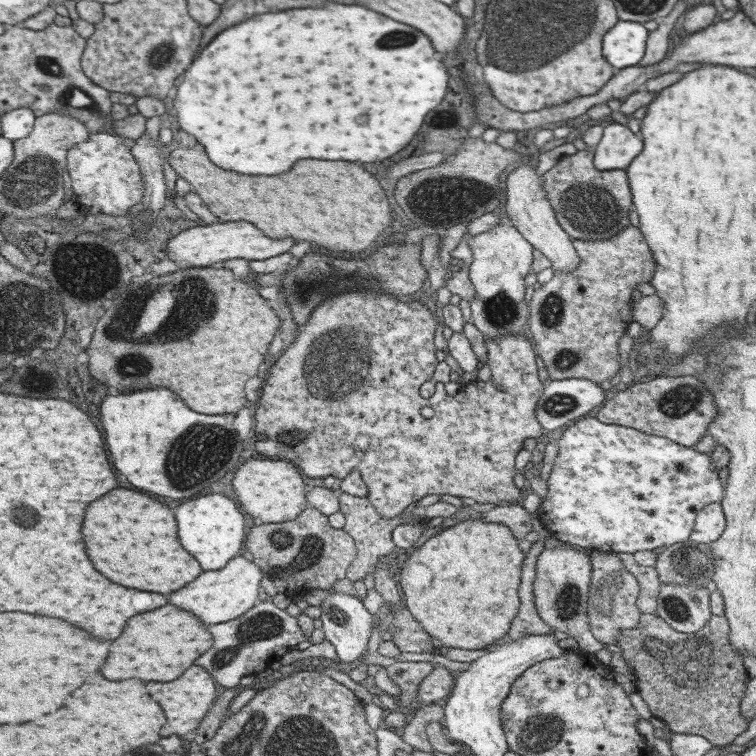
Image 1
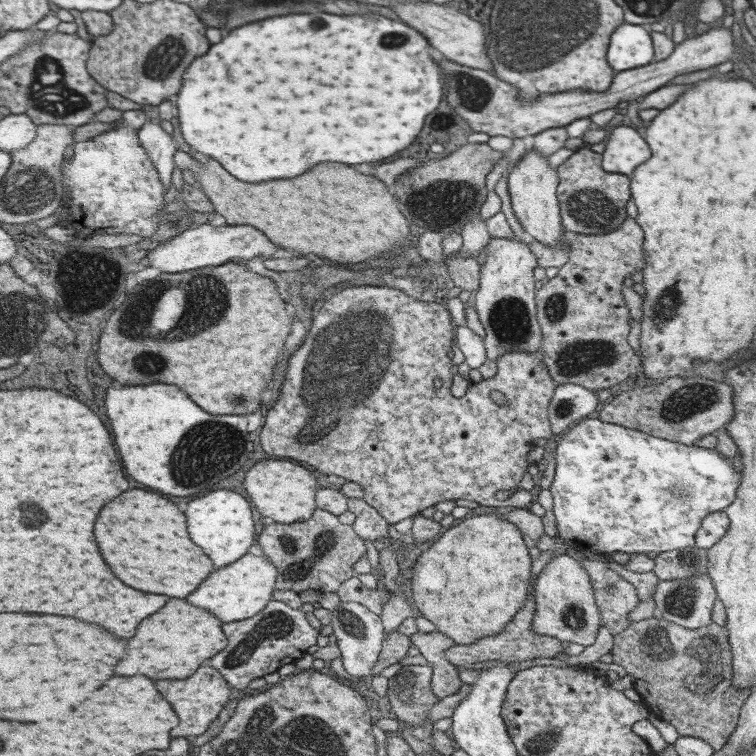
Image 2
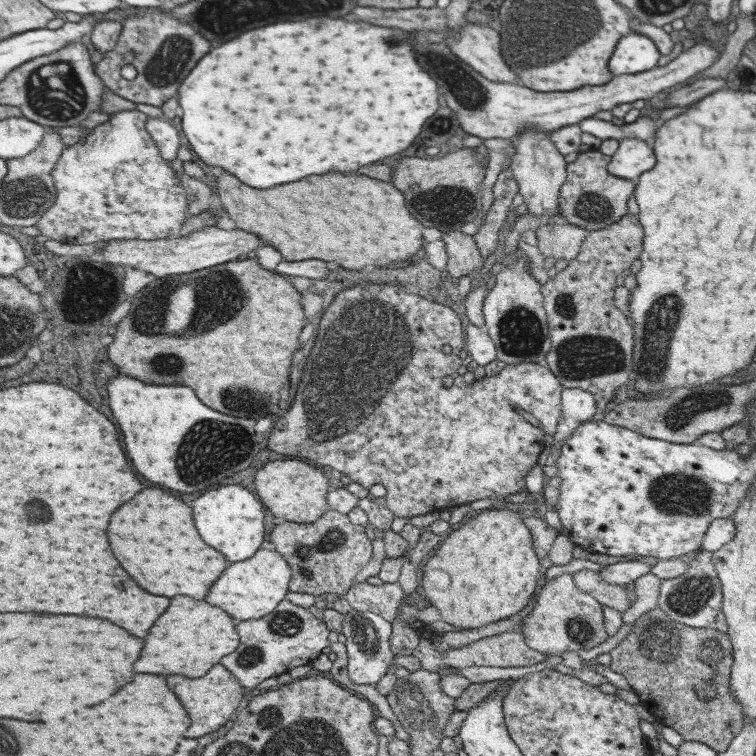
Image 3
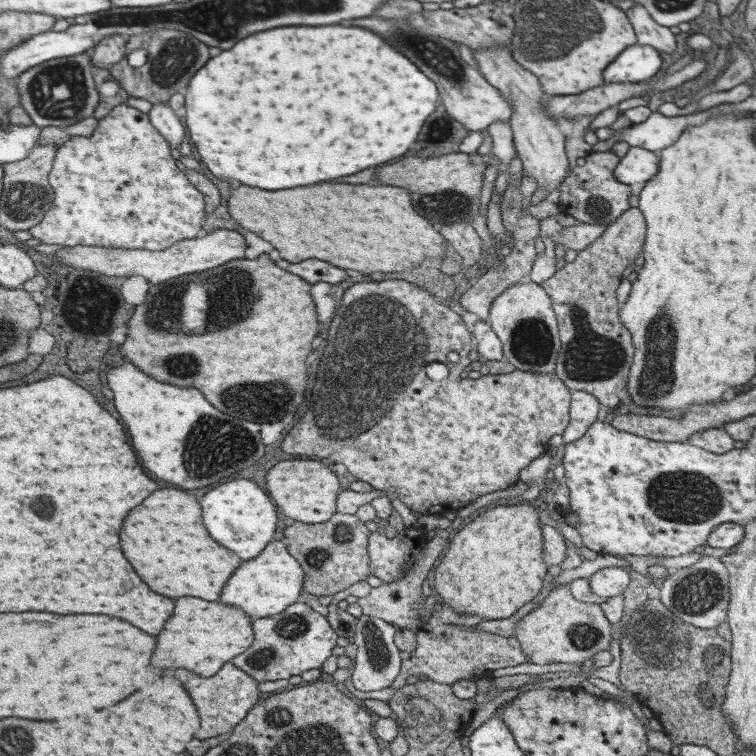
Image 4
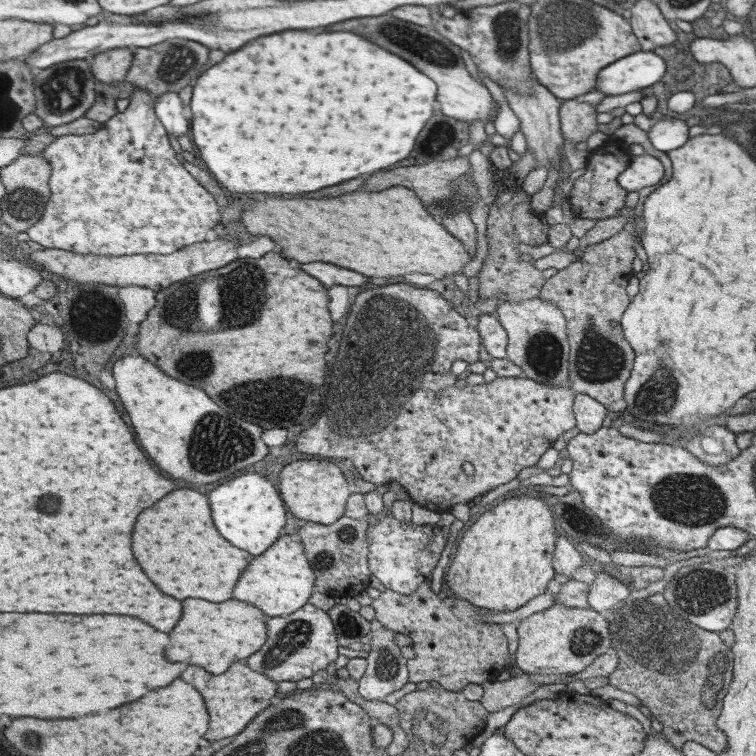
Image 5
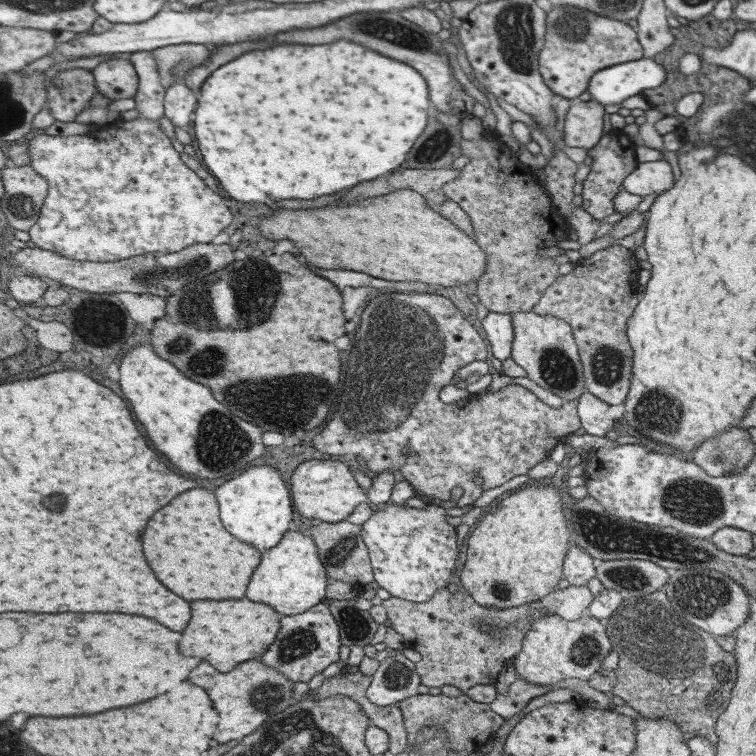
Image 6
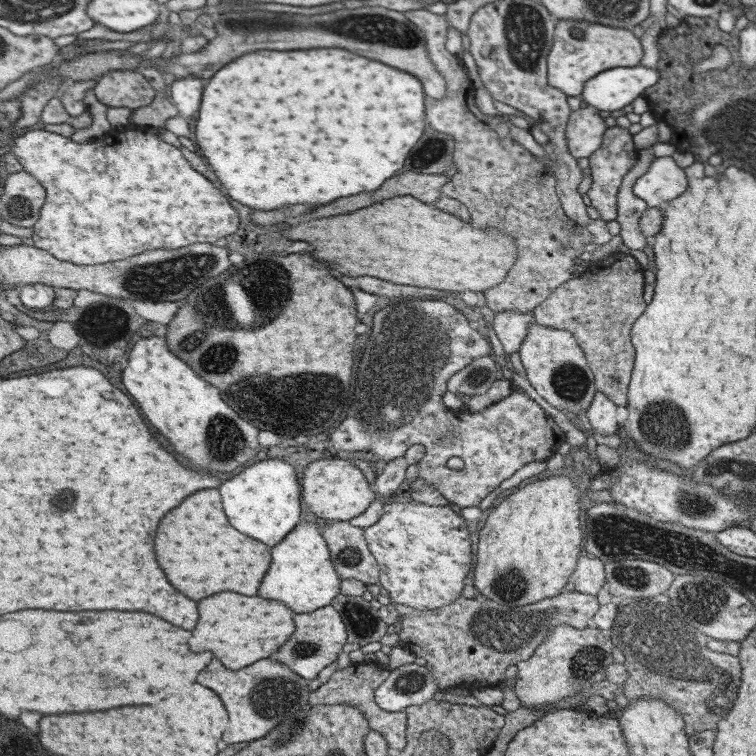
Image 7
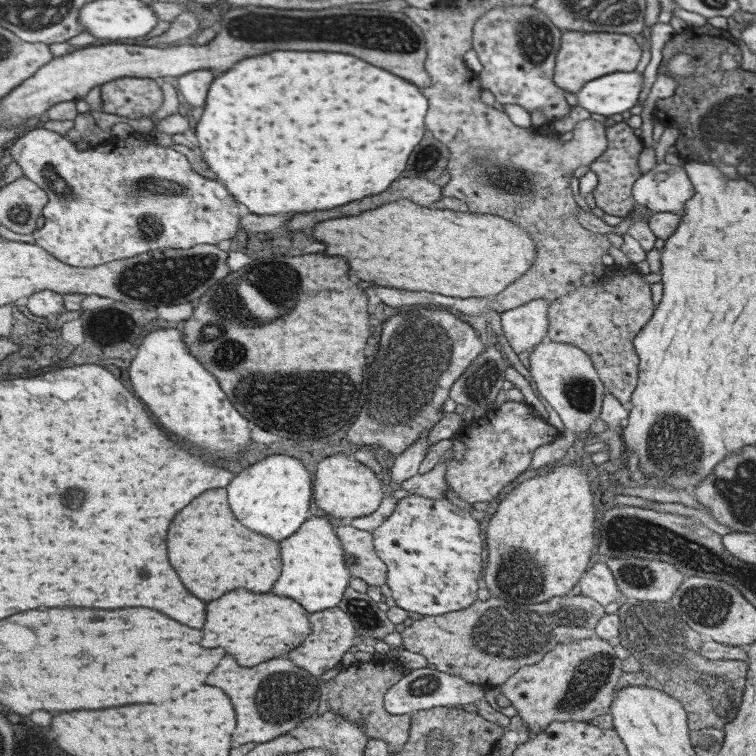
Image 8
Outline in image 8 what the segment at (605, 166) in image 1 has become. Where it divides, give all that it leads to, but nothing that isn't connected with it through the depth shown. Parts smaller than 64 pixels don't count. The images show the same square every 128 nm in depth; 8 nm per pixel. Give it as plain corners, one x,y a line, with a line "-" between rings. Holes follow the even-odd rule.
661,161
635,181
631,194
637,204
647,207
650,212
680,213
685,208
685,202
688,202
695,194
695,190
683,166
666,164

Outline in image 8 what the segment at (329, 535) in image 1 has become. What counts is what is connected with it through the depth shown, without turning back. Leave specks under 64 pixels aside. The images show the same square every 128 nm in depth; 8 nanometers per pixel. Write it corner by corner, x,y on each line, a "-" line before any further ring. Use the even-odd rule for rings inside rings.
351,525
338,526
335,532
346,553
345,560
352,578
360,578
371,586
385,584
386,566
375,554
370,532
358,530

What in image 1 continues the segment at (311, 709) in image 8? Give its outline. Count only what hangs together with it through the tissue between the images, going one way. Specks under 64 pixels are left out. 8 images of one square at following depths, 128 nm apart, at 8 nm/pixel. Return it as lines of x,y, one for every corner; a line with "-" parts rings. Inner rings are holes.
196,664
181,676
181,680
147,682
147,684
149,684
149,692
153,692
153,698
165,708
165,714
169,716
169,724
165,724
165,738
171,734
181,736
192,732
197,727
199,718
207,712
207,704
211,704
215,696
212,674
205,672
205,668
199,668

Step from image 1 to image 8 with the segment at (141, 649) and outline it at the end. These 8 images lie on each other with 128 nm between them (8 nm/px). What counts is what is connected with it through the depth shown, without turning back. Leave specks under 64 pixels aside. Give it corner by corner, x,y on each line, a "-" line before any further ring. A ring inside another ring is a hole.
227,592
215,602
209,602
209,620
205,620
205,628
201,628
201,632
205,632
205,648
225,648
225,652
229,652
237,664
245,664
245,668
275,659
279,654
291,652
309,635
312,626
305,610
297,602
273,594

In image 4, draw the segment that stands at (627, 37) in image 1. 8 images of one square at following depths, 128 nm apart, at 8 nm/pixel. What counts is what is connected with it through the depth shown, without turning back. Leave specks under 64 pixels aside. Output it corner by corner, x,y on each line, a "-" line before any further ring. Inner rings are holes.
633,45
625,48
617,60
613,60
613,68
605,72
604,83
627,82
640,83
649,80
661,66
661,58
657,50
645,45

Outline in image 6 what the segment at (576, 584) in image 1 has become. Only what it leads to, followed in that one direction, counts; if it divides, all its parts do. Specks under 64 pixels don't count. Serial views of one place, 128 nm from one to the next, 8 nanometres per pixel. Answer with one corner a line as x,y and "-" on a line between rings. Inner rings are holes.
557,614
545,615
534,619
533,627
525,635
521,646
521,652
516,657
515,672
525,681
537,685
559,686
559,680
565,678
579,678
587,681
587,676
593,674
601,660
611,650
611,644
607,642
605,630
601,621
586,614
575,619
565,620

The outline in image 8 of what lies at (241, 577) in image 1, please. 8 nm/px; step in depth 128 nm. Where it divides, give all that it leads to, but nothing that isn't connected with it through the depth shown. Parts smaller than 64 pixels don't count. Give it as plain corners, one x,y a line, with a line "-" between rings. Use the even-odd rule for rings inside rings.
313,517
289,540
281,540
281,556
285,556
285,572
277,580
273,594
289,596
297,604
305,604
308,613
333,608
340,604
352,574
345,560
346,553
328,517

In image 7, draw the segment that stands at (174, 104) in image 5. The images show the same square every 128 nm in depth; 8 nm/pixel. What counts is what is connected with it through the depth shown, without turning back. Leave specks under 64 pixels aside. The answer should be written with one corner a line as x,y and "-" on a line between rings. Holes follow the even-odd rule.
193,76
189,78
176,78
170,86
170,101
176,106
178,114
187,119
193,116
199,108
201,98
201,82

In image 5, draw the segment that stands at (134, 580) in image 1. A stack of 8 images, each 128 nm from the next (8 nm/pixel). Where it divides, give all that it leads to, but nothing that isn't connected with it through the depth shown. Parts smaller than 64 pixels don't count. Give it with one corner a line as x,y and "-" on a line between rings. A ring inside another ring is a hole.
183,488
169,494
165,500
155,504
153,508
141,512
141,520
137,520
137,532
133,532
133,552
137,552
137,560
149,578
169,596
177,596
177,600
185,598
203,598
209,602
223,602
231,596
231,588
239,578
241,570
247,566
251,556
231,544
227,544
211,524
209,506
203,494

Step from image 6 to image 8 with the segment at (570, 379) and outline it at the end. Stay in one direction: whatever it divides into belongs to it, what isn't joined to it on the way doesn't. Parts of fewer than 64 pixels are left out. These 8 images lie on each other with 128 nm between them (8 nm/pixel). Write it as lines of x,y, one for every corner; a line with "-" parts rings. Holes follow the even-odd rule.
545,336
531,347
527,360
531,384
562,427
563,434
569,432
590,438
589,425
596,417
600,418
604,397
599,374
595,372
589,355
571,344
554,342

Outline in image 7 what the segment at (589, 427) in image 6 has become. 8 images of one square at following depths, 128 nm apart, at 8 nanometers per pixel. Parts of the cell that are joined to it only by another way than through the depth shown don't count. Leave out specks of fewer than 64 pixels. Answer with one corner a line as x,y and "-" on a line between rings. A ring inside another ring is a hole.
597,391
593,402
589,403
589,408
584,412
592,432
597,432
601,436
619,433
616,410
617,405
613,404
605,394

